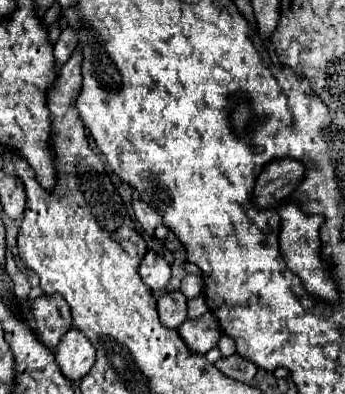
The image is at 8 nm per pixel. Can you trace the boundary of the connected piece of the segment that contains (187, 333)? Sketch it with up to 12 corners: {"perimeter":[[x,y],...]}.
{"perimeter":[[212,312],[178,328],[190,352],[206,354],[222,330]]}

